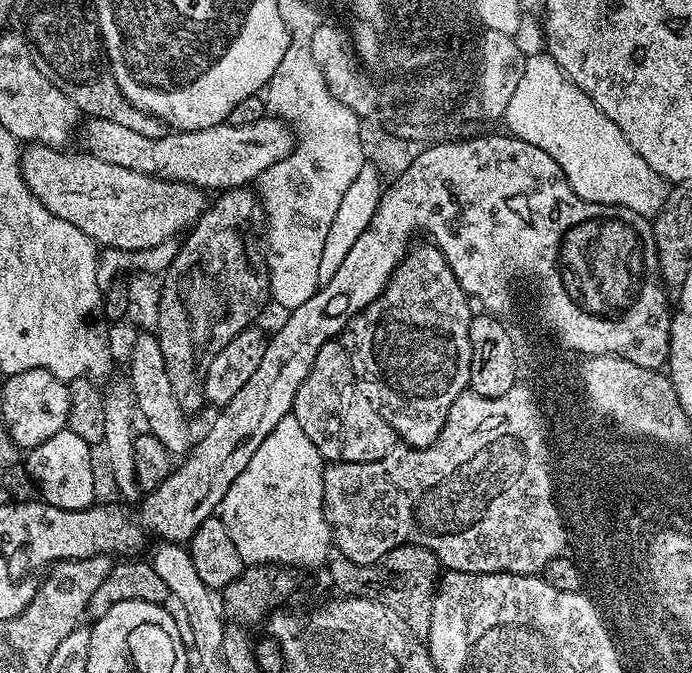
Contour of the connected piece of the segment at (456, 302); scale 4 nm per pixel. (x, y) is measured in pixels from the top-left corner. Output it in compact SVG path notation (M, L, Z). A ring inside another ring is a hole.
M431 242L424 243L417 243L409 251L397 266L395 274L388 279L388 285L384 287L380 297L370 302L366 310L359 312L342 333L342 343L350 358L350 366L362 388L364 384L363 391L367 399L409 448L429 448L436 441L448 420L454 398L469 391L472 357L469 324L474 315L473 305L462 302L463 292L456 290L460 284L458 278L454 270L450 270L440 249ZM404 304L414 304L408 312L418 312L420 304L420 312L434 314L428 318L420 318L418 330L404 320ZM420 338L426 344L434 344L434 352L438 352L438 356L446 356L446 364L442 358L442 364L438 362L438 366L434 368L418 368L418 352L414 350L412 360L412 346L416 348L416 344L420 344ZM452 356L456 356L458 360L454 368L450 368L452 364L448 364L452 362Z

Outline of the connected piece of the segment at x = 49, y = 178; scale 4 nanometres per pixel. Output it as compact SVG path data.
M29 143L20 153L20 173L34 198L38 198L50 214L62 218L62 222L70 222L70 226L78 226L78 230L82 230L82 234L89 236L101 249L118 248L134 252L166 243L191 229L196 219L208 209L210 200L204 197L207 195L203 188L179 184L177 180L163 180L138 170L126 170L126 166L110 166L110 162L102 162L96 156L68 151L48 144Z

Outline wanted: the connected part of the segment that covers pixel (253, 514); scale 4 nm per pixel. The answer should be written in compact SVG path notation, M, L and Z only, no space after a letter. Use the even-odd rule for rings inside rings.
M289 414L266 434L266 442L258 446L254 458L238 478L234 478L234 486L226 490L226 498L218 509L226 530L230 530L230 538L238 554L249 564L287 564L290 568L305 570L316 568L328 559L328 552L333 548L332 527L324 517L324 469L326 461L321 456L318 446L310 438L306 438L306 430L298 426L298 418Z

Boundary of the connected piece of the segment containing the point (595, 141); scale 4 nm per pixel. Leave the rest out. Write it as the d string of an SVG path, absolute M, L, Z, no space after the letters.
M540 50L523 61L514 96L510 98L502 120L503 123L508 123L507 131L511 135L546 150L546 154L550 154L550 158L554 158L564 171L564 177L574 194L578 194L583 200L617 204L626 210L634 210L634 214L649 218L655 218L662 210L669 189L664 177L637 154L622 130L618 130L618 126L614 126L614 122L610 122L610 118L606 118L606 114L598 110L595 102L560 69L558 62L554 62L547 51Z

